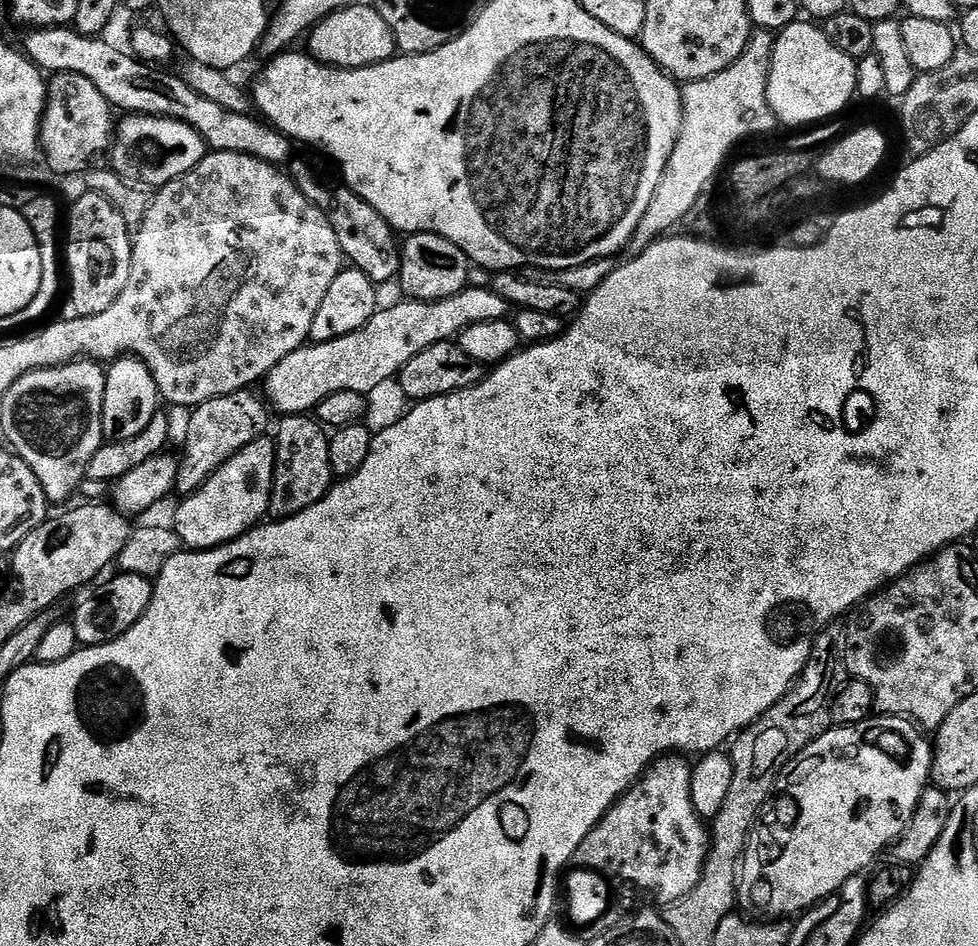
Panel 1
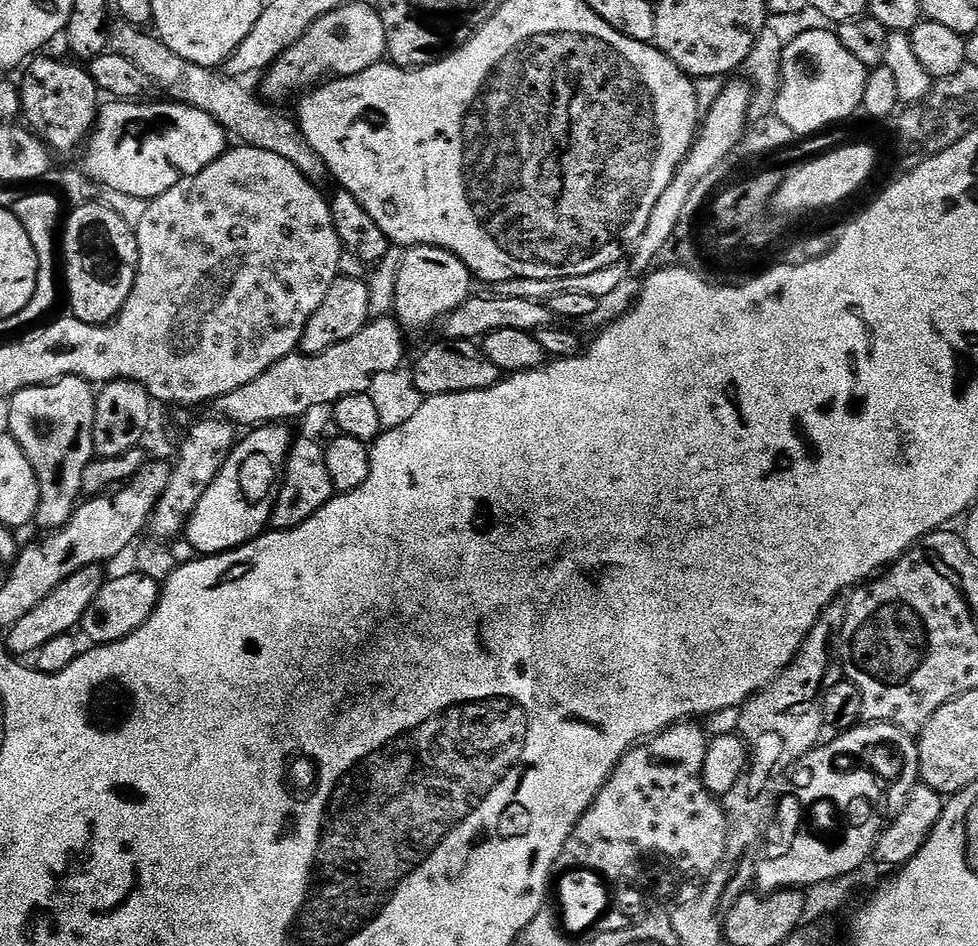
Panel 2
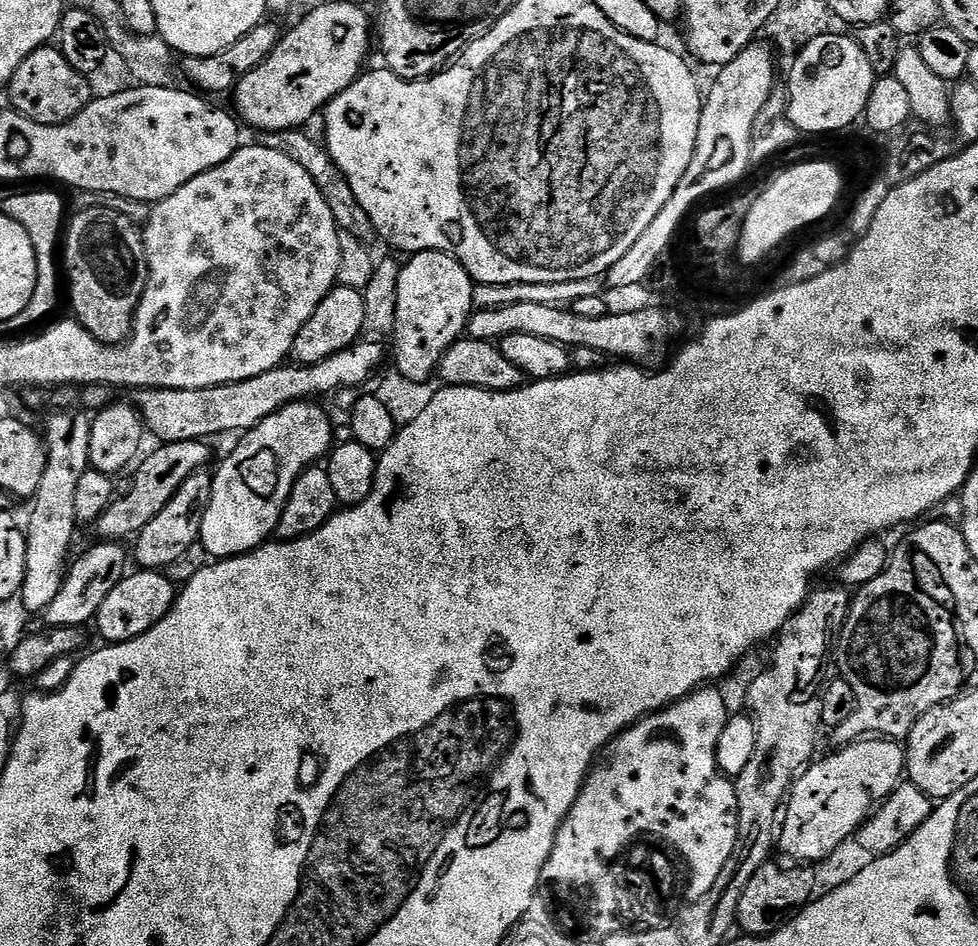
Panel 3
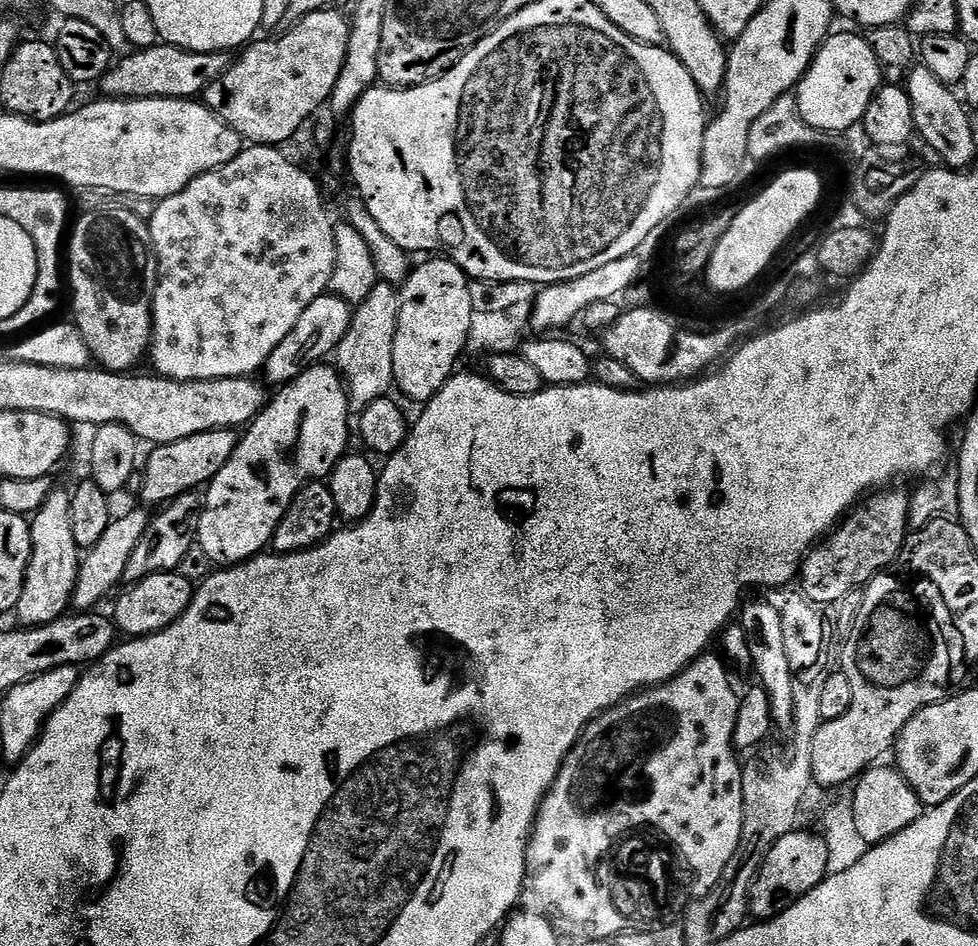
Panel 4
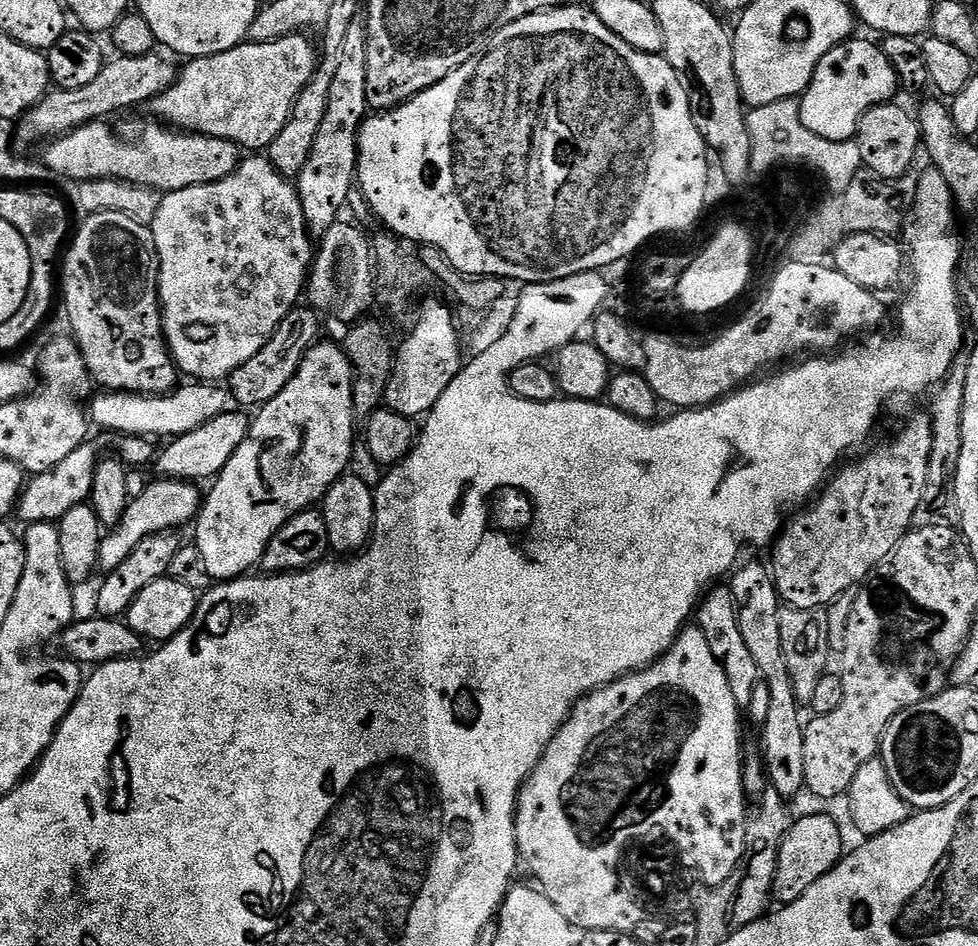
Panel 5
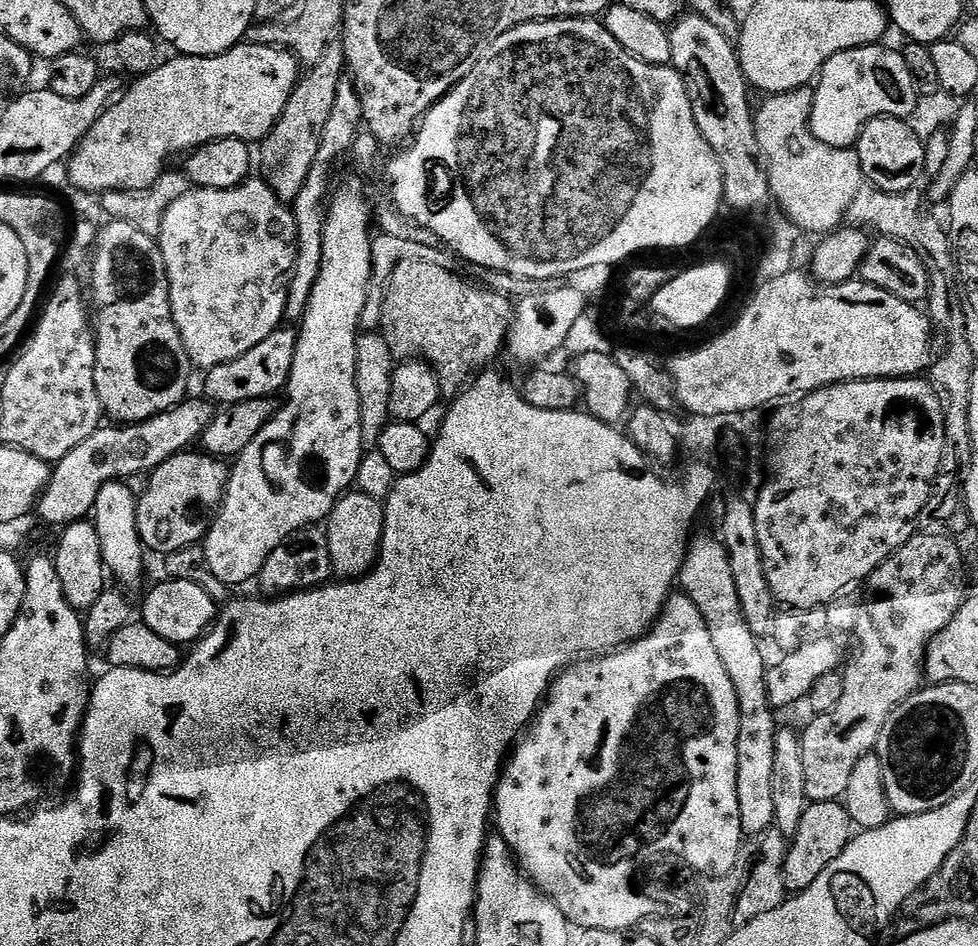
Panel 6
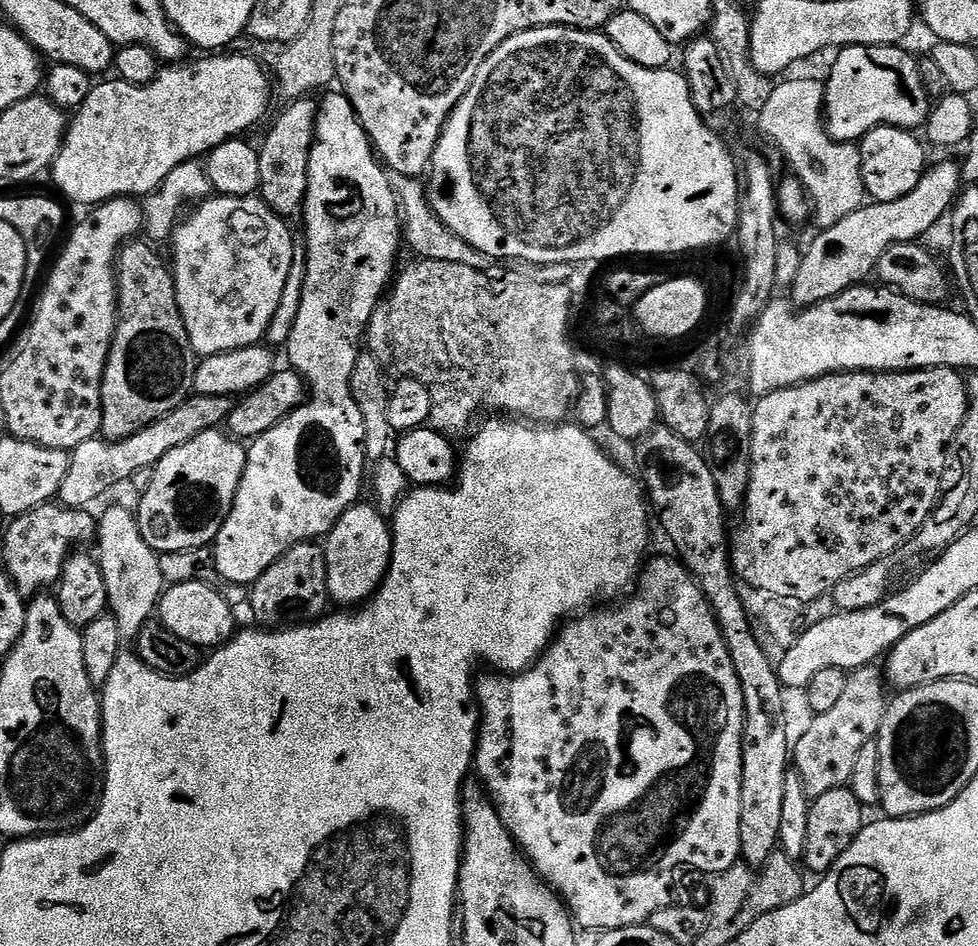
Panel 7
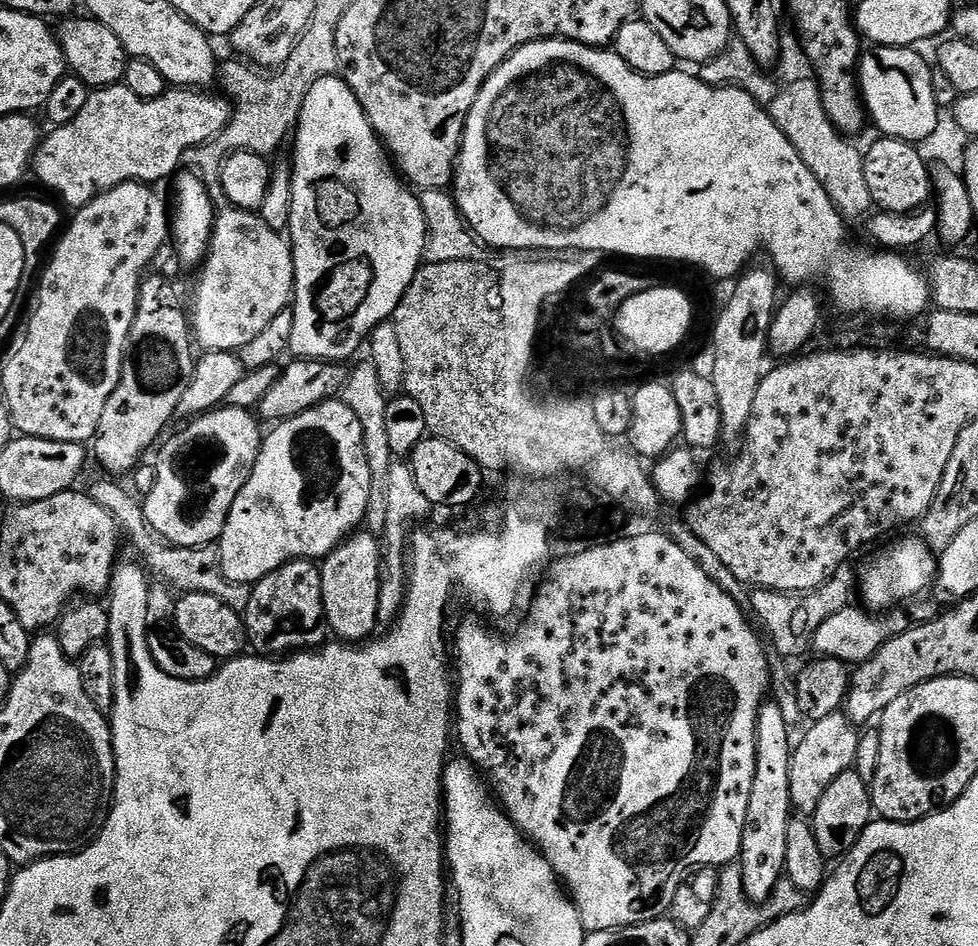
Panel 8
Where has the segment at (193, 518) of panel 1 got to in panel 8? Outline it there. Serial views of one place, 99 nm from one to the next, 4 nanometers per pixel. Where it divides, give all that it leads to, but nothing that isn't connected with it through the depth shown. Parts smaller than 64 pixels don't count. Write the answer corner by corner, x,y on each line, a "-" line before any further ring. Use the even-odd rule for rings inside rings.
339,75
318,78
318,82
310,86
310,94
306,94
306,102
302,106
300,122
294,129
295,140
296,153
290,156
294,186
294,202
290,214
290,233
292,232
290,243
292,261
296,267
296,287
292,308
294,334
290,334
290,352
296,358
344,358
340,356
354,355
359,350
360,343
364,340
364,344
380,323
391,318
396,312
396,307
402,302
410,282
414,282
417,270
425,263
425,248
428,242
426,214
423,213
420,196
394,171
386,155
386,149
373,130
372,123
368,121
368,115
362,110
354,90
350,90
350,86
340,79
-
333,398
325,400
323,404
314,406
294,418
279,421
273,428
276,429
269,436
267,433
263,437
260,445
260,453
258,454
258,462
254,462
254,470
250,474
246,486
242,486
238,498
234,498
234,506
228,511
226,526
222,530
218,541
220,565
226,574
226,578
232,584
251,586
257,584
262,578
266,578
266,574
278,570
284,564
289,564
291,560
310,560
316,562
323,557
329,556
342,541
348,539
353,532
357,531
364,524
364,515
370,502
372,475
370,474
370,462
366,462
362,422
358,422
354,410
350,410
350,406
346,406
343,399

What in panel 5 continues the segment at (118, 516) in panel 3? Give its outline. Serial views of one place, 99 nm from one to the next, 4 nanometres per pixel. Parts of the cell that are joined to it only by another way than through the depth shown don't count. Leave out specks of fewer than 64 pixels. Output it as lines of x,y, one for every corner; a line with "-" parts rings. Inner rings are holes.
229,410
218,414
218,418
210,418
206,426
198,426
198,430
190,430
190,434
169,439
164,449
159,449
154,460
154,468
157,468
161,477
169,480
186,480
189,482
211,481
219,476
221,470
234,458
234,450
242,446
248,437
249,417
243,411

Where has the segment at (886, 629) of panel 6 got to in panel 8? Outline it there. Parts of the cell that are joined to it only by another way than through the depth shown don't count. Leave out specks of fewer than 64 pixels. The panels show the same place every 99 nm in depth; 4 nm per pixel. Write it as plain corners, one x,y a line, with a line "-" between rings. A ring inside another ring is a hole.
843,711
807,725
808,733
795,741
790,758
790,798
792,807
801,817
811,818
822,802
822,794
838,774
849,771
855,765
856,751
860,741
857,725
848,719

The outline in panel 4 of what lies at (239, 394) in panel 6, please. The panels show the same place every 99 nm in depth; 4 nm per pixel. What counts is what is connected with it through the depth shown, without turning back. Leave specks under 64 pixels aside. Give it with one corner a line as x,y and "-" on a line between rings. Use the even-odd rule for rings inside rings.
325,294
314,298
314,302
306,306
302,318
298,318
294,330
290,330
290,334
286,334
282,342
278,342
278,350
274,350
274,354
270,354
270,358
264,363
262,376
265,378
263,379
269,385
270,383
276,384
275,386
291,384
306,369
313,368
325,358
331,357
342,342
342,338
346,338
346,330
352,321
352,314
353,309
349,303
339,296

